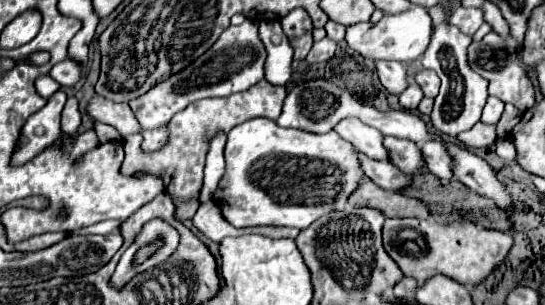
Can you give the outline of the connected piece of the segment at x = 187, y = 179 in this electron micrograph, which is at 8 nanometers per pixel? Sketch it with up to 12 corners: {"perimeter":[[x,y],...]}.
{"perimeter":[[260,81],[176,113],[168,141],[123,140],[122,175],[156,171],[192,219],[208,141],[252,119],[278,119],[286,87]]}

